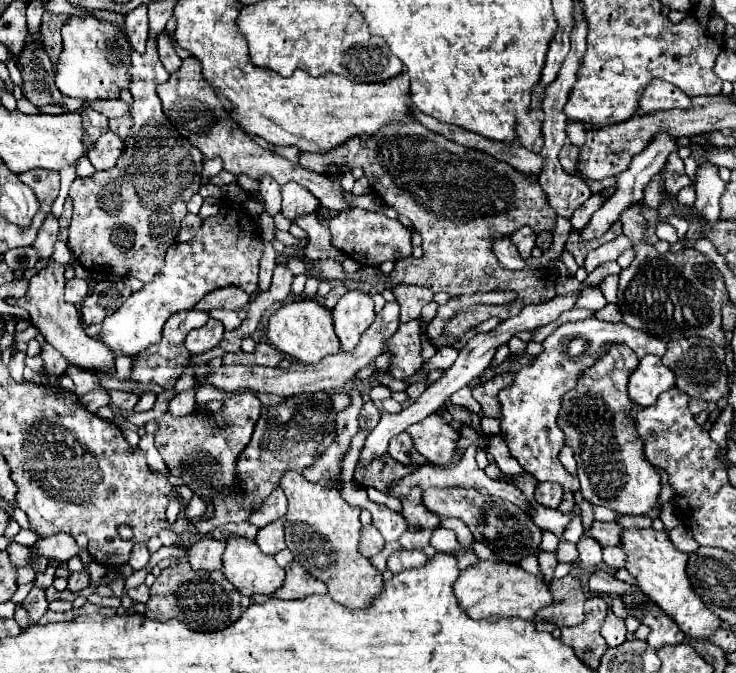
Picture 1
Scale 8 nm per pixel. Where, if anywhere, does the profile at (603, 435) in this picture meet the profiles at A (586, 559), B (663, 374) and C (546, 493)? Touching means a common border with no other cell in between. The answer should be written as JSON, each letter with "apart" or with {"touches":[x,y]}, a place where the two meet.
{"A":"apart","B":{"touches":[628,382]},"C":"apart"}

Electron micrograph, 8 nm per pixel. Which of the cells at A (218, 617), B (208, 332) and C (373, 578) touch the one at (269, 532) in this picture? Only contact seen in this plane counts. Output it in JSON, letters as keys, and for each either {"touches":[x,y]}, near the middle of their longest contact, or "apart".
{"A":"apart","B":"apart","C":{"touches":[284,533]}}

